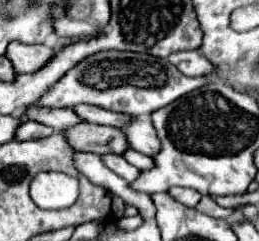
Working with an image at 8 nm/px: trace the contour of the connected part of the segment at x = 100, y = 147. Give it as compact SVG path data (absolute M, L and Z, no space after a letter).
M82 123L76 125L74 129L68 129L66 137L70 137L70 145L74 145L78 151L96 153L96 155L106 155L106 153L124 155L130 149L126 135L116 127Z

